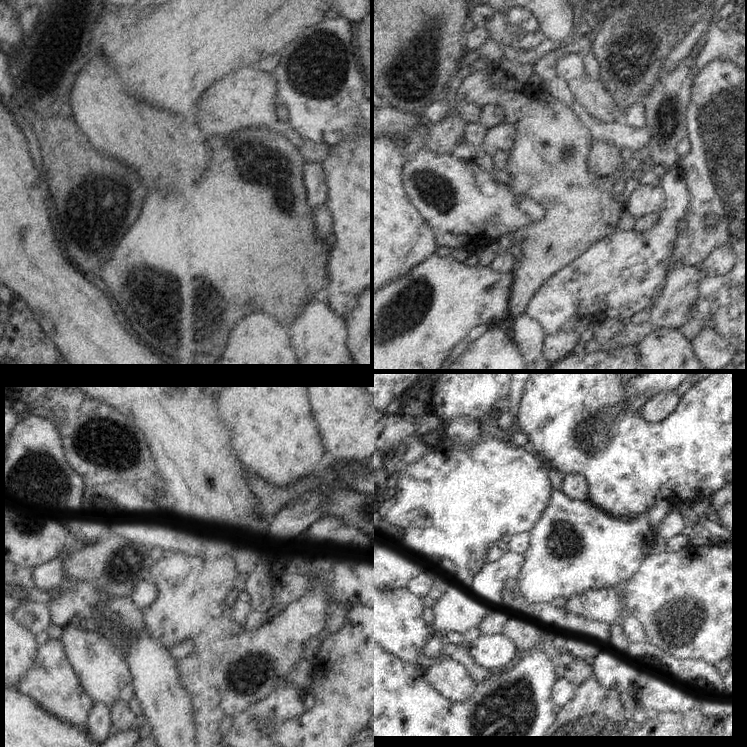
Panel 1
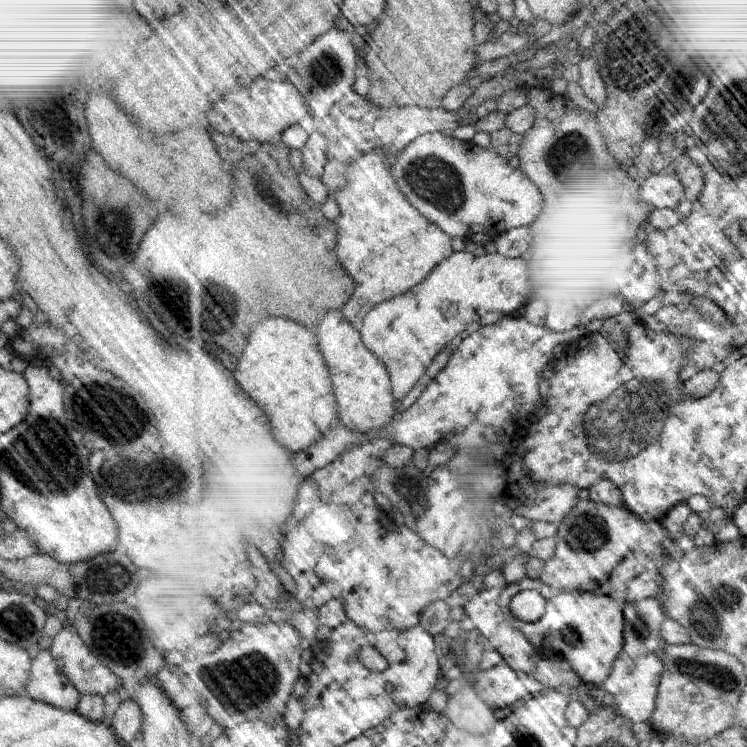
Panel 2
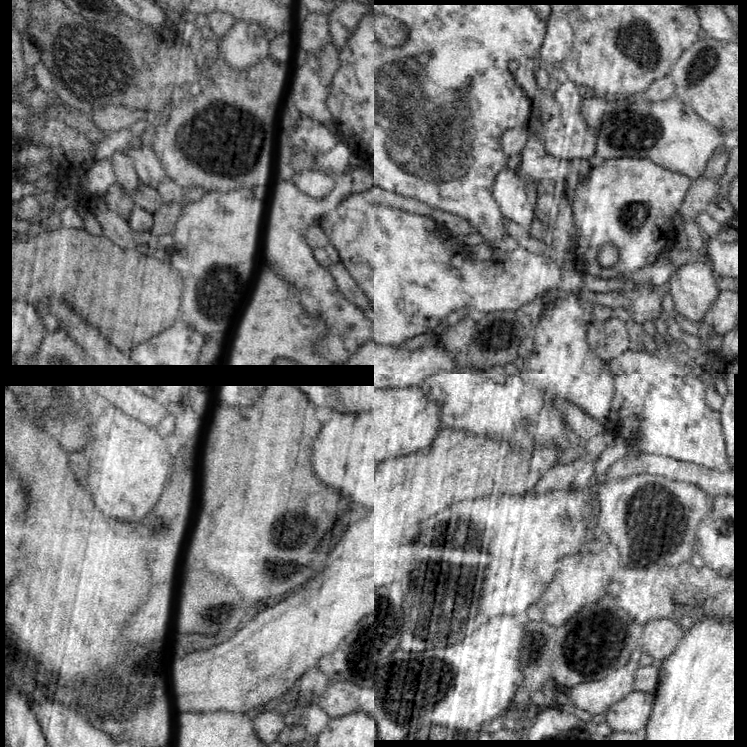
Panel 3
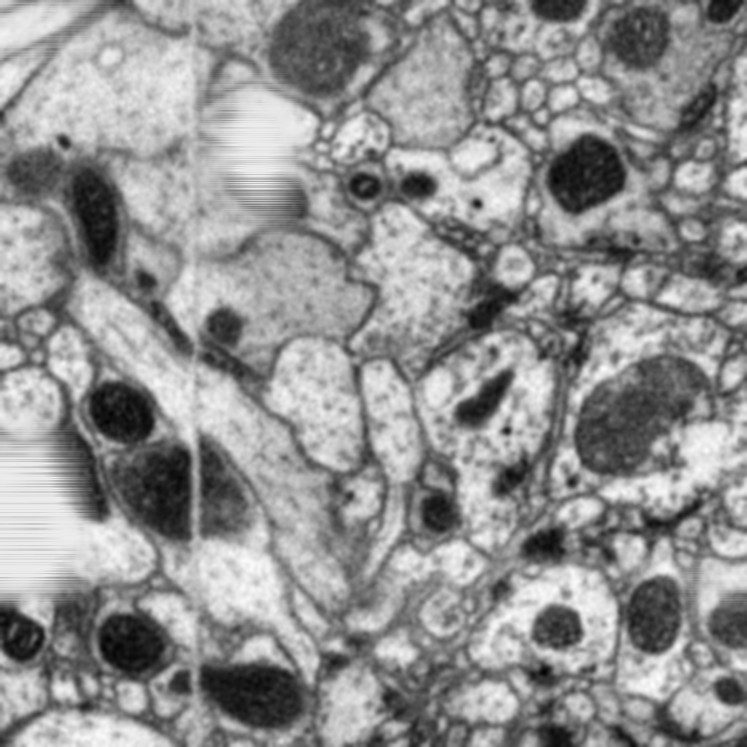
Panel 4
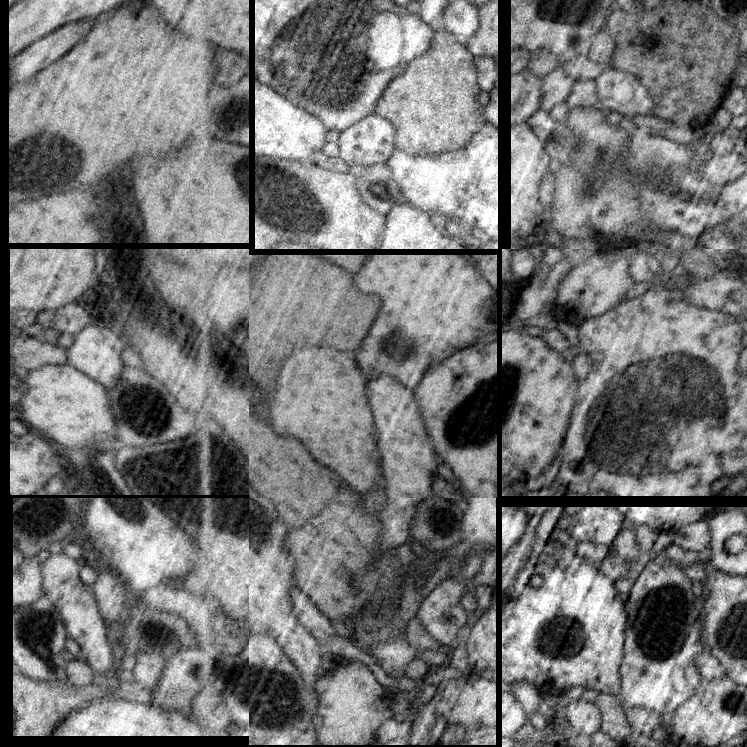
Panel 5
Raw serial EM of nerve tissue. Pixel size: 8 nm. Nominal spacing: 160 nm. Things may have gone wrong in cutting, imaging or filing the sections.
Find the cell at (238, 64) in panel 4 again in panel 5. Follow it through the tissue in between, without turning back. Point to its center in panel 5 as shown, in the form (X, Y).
(232, 67)

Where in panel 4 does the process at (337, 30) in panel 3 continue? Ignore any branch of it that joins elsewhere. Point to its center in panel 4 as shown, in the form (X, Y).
(741, 316)

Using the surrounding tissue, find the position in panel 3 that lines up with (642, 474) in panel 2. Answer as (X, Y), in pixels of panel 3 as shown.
(481, 120)

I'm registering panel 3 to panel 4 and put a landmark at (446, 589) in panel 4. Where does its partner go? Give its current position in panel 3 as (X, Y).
(581, 328)

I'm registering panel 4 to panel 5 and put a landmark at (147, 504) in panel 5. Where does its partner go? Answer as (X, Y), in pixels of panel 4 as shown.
(135, 515)

